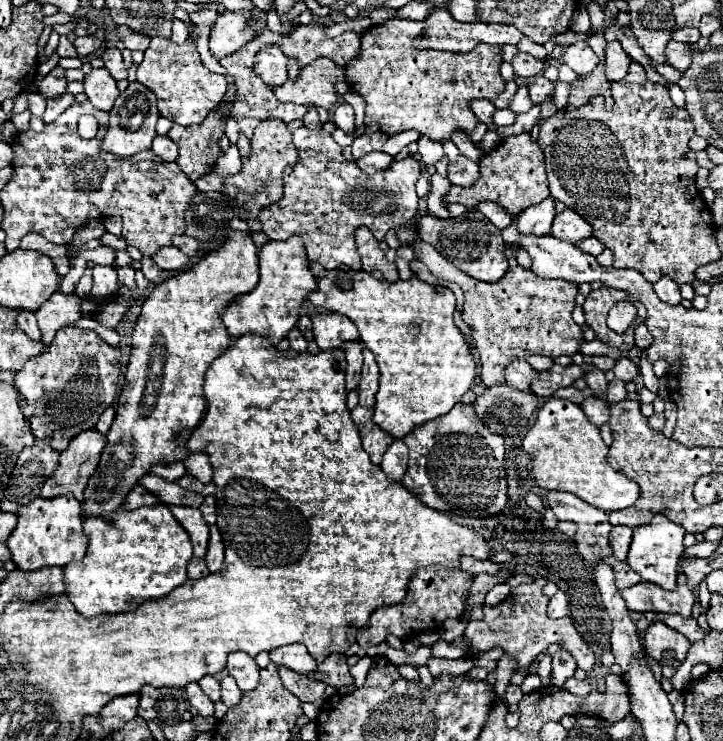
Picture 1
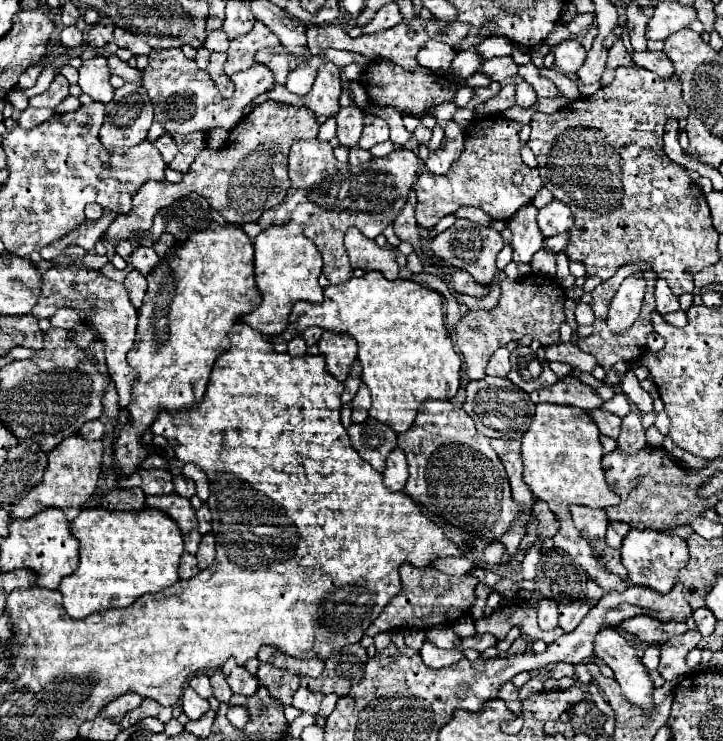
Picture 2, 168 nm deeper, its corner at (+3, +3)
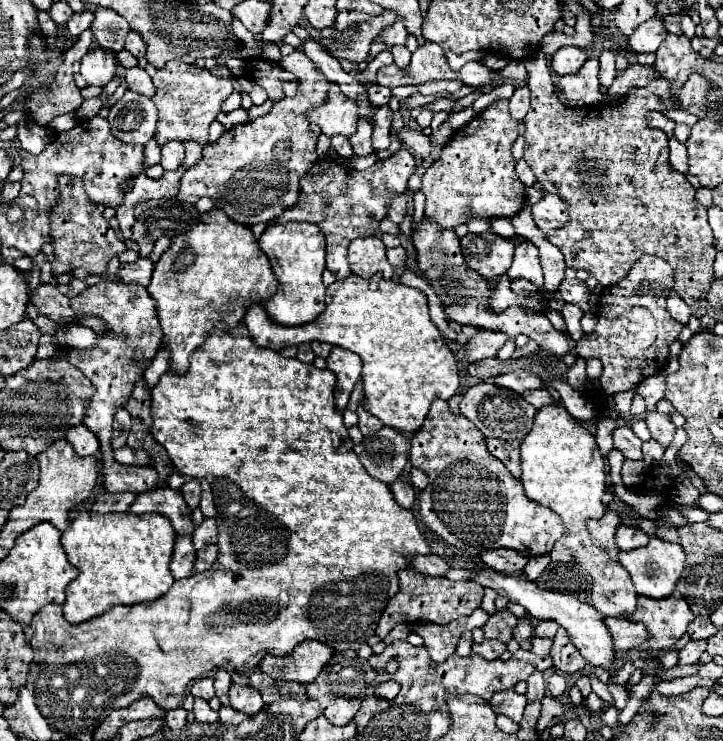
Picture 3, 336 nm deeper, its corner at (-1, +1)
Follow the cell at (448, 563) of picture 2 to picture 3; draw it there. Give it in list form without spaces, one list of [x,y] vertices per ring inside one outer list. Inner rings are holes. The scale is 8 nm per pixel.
[[[414,554],[414,556],[408,556],[408,562],[410,562],[410,568],[414,568],[422,574],[428,574],[428,576],[444,576],[450,570],[446,560],[442,560],[440,556],[434,556],[434,554],[428,554],[428,556]]]

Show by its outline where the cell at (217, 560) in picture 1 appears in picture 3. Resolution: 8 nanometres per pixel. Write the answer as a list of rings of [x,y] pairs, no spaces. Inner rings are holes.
[[[210,544],[210,546],[202,548],[202,550],[198,550],[196,562],[194,562],[194,572],[204,572],[204,570],[208,570],[208,568],[214,564],[216,556],[218,556],[218,546],[216,546],[216,544]]]

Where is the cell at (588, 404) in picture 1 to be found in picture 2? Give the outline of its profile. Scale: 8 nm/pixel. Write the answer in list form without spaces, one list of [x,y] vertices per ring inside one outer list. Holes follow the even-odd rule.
[[[594,408],[594,410],[590,410],[588,414],[590,414],[590,418],[594,420],[594,424],[600,428],[600,432],[602,432],[604,436],[610,436],[610,438],[614,438],[614,440],[618,438],[622,418],[614,416],[614,414],[610,414],[610,412],[602,410],[602,408]]]

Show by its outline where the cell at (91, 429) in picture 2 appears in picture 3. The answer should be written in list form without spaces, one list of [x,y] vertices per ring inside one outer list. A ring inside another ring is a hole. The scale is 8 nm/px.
[[[82,424],[66,430],[66,438],[74,446],[78,456],[94,456],[100,450],[100,444],[98,444],[98,438],[94,436],[94,432],[86,430],[86,426],[82,426]]]

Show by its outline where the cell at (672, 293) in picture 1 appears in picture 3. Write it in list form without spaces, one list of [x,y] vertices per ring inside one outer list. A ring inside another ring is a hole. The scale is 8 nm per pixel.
[[[672,290],[672,292],[668,294],[666,304],[668,304],[668,312],[670,312],[670,316],[672,316],[674,320],[678,320],[678,322],[682,322],[682,324],[688,324],[688,318],[692,316],[690,306],[676,294],[676,290]]]

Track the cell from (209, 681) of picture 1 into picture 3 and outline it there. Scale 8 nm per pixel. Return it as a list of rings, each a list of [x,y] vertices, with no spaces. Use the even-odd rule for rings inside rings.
[[[200,678],[200,680],[196,680],[194,686],[192,686],[192,696],[194,698],[210,700],[214,696],[214,682],[212,682],[212,678]]]

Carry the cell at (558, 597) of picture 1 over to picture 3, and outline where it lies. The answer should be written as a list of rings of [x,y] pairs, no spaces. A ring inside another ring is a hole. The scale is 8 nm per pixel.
[[[538,622],[538,626],[534,628],[534,638],[554,638],[558,630],[556,622]]]

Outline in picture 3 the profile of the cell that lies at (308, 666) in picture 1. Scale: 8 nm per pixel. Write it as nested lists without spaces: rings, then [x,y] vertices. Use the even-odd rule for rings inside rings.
[[[304,640],[294,648],[294,654],[282,658],[268,654],[262,660],[260,670],[274,680],[308,684],[322,672],[322,668],[332,658],[332,654],[334,650],[322,642]]]

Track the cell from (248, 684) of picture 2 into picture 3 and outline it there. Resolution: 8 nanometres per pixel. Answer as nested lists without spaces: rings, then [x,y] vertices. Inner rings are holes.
[[[232,684],[230,686],[230,706],[238,712],[244,712],[248,716],[254,716],[262,710],[264,702],[262,696],[258,694],[258,690],[250,690],[250,686],[238,686]]]

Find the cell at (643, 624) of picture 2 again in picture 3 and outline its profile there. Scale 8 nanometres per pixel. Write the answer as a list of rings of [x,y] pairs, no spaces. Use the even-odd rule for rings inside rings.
[[[604,616],[604,622],[606,622],[606,628],[610,630],[616,652],[640,648],[646,644],[646,628],[642,628],[642,624],[632,620],[610,618],[610,616]]]

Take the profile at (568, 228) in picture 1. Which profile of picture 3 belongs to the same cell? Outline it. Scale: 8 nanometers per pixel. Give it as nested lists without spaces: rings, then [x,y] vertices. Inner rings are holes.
[[[544,194],[540,202],[532,206],[532,218],[542,232],[558,230],[558,226],[564,226],[568,218],[566,204],[554,194]]]

